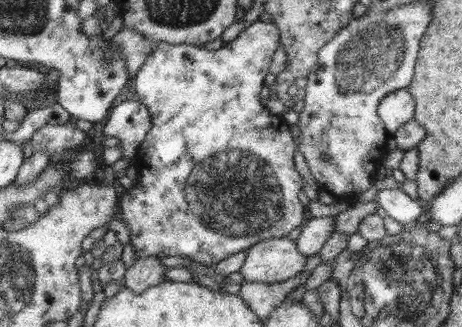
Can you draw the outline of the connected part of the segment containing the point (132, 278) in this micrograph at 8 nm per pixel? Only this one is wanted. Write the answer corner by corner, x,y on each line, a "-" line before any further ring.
163,256
139,258
124,277
126,286
133,289
135,293
143,294
152,286
167,281
169,266
163,262
163,258

